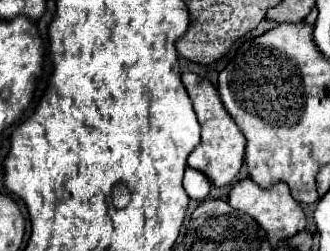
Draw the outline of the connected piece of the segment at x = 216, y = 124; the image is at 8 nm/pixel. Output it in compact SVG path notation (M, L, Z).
M183 73L183 85L185 85L185 89L193 101L195 115L197 115L197 121L201 125L201 143L189 155L187 163L189 163L189 167L205 173L213 185L225 187L241 171L243 155L245 155L245 137L239 131L237 123L227 113L227 109L223 107L217 89L207 79L203 79L195 73Z

